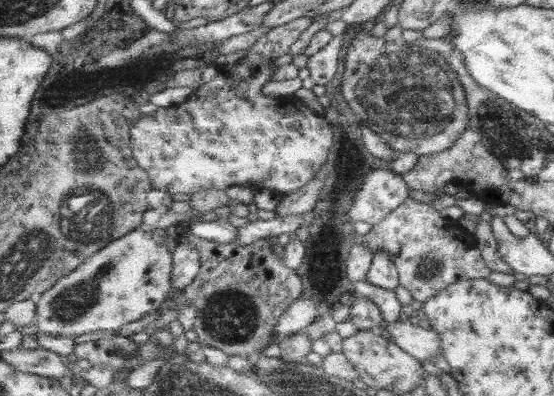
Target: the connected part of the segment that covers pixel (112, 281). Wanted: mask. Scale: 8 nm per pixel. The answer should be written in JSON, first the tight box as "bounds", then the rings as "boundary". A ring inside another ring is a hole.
{"bounds":[37,228,174,337],"boundary":[[[137,228],[125,237],[111,240],[109,244],[95,253],[87,256],[79,267],[67,274],[54,287],[40,294],[37,304],[37,326],[44,332],[59,337],[79,337],[93,331],[117,331],[131,321],[139,321],[143,315],[161,309],[167,297],[170,297],[174,281],[174,252],[169,251],[166,230],[142,231]]]}

